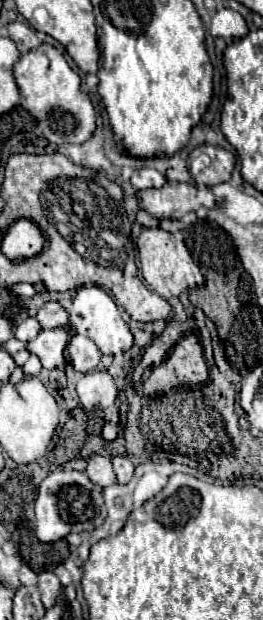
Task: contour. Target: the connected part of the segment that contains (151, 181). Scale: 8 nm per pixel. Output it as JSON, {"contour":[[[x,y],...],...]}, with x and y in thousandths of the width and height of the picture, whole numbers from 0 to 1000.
{"contour":[[[540,269],[540,273],[517,273],[510,282],[502,282],[502,302],[525,305],[525,308],[586,305],[586,302],[616,302],[624,295],[631,295],[631,285],[624,285],[616,279],[601,279],[593,273]]]}

